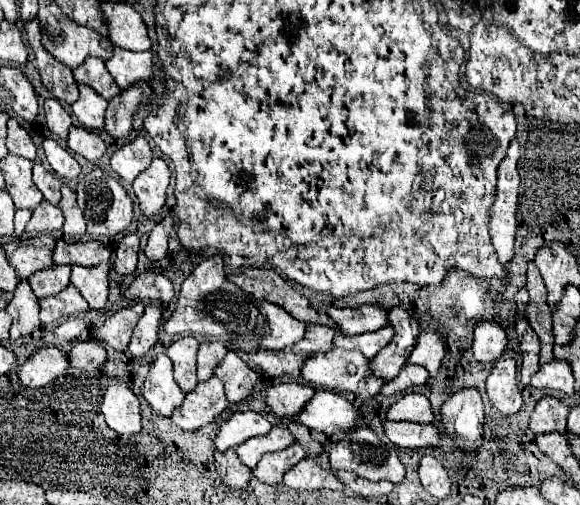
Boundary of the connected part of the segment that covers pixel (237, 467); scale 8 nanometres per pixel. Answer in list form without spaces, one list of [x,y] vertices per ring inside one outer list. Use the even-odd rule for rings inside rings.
[[[234,449],[224,451],[224,453],[214,453],[214,457],[216,457],[216,471],[228,487],[232,487],[232,489],[248,487],[252,471],[250,471],[250,467],[242,465],[242,461],[238,459]]]

